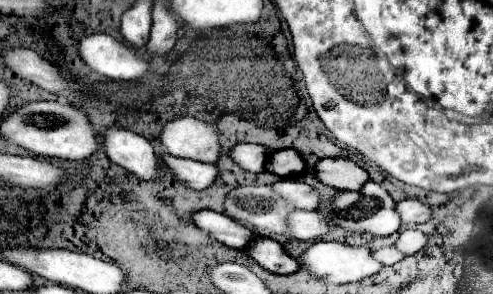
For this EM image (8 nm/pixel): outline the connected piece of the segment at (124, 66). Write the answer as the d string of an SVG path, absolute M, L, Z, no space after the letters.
M109 34L83 36L77 44L81 60L111 80L137 80L147 74L147 60Z

